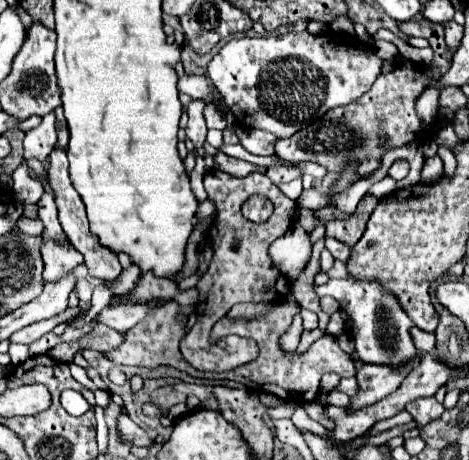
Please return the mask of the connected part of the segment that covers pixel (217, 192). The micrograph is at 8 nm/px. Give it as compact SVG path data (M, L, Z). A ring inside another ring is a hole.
M211 170L209 174L205 174L203 184L209 194L209 200L217 208L215 220L207 232L207 240L213 248L213 258L207 272L197 282L197 290L199 290L197 322L191 326L189 334L183 338L181 352L197 370L213 370L213 364L225 364L225 360L221 360L221 340L215 344L209 340L213 324L219 318L223 318L231 306L239 302L277 302L277 300L283 300L289 292L287 280L271 264L267 248L275 238L283 236L285 230L291 226L289 210L293 206L293 200L287 198L261 172L253 172L245 178L235 178L227 172ZM255 194L265 196L275 206L271 218L263 224L251 222L241 214L243 202Z

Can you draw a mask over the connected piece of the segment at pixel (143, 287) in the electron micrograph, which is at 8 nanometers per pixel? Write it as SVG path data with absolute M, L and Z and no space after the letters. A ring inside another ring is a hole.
M145 272L139 276L135 288L123 296L119 296L119 304L139 304L139 302L149 302L153 298L163 298L163 300L175 300L179 294L179 288L175 282L169 278L157 278L153 272Z

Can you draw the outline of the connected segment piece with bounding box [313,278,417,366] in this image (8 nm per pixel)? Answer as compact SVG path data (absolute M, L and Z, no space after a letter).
M345 278L345 280L329 280L327 284L321 284L321 286L313 284L313 290L317 296L321 294L333 296L341 304L341 308L353 318L351 338L357 348L353 358L359 358L363 362L397 366L417 354L417 348L413 346L413 340L409 336L409 328L413 326L413 322L399 308L399 302L389 292L383 292L379 284L357 282L353 278Z

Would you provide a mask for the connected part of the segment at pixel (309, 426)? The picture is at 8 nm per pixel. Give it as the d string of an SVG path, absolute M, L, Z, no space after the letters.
M301 404L295 406L292 421L299 430L309 430L309 432L313 432L313 434L317 434L317 436L321 436L323 432L327 432L319 422L315 422L315 420L311 420L311 418L307 416L307 412L305 412L305 408L303 408Z

